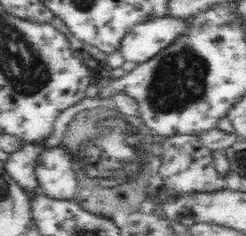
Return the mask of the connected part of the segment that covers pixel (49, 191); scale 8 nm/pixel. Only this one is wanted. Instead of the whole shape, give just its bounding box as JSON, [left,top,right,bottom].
[34,145,79,201]

